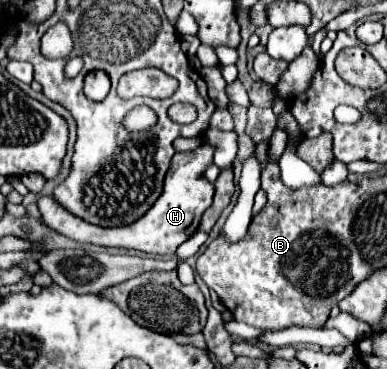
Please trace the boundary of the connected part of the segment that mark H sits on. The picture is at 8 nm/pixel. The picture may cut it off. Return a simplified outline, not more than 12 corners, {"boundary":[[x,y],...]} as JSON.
{"boundary":[[207,144],[177,152],[155,206],[131,226],[91,226],[37,202],[41,220],[75,242],[175,254],[213,200]]}

